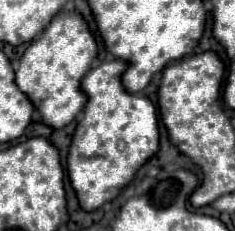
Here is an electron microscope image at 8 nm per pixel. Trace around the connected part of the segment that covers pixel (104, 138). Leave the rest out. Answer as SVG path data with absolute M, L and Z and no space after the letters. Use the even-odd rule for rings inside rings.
M122 60L102 62L82 80L82 90L88 94L88 104L70 144L68 176L80 206L88 212L114 200L132 180L136 170L160 148L156 108L148 96L130 94L124 90L122 74L126 68L128 62Z

